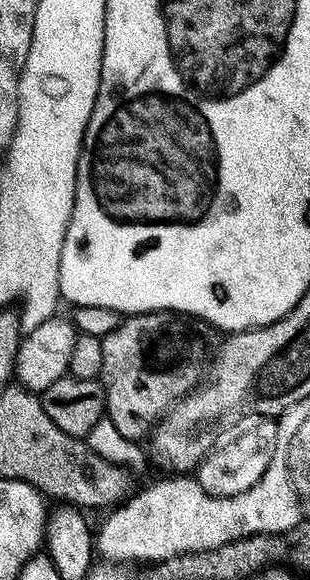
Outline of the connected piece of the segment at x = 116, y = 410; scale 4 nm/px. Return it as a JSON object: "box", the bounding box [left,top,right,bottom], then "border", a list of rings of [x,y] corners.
{"box":[100,312,216,441],"border":[[[148,312],[123,319],[114,332],[101,337],[100,379],[106,391],[105,415],[124,438],[145,441],[151,427],[170,406],[198,387],[203,379],[202,363],[214,336],[216,330],[205,320],[176,312]]]}

